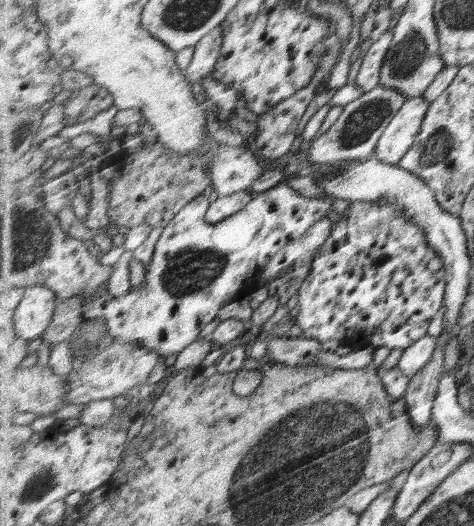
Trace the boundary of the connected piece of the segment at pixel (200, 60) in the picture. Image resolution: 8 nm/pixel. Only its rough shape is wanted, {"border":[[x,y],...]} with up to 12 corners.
{"border":[[220,27],[196,46],[185,70],[189,82],[213,77],[222,55]]}

